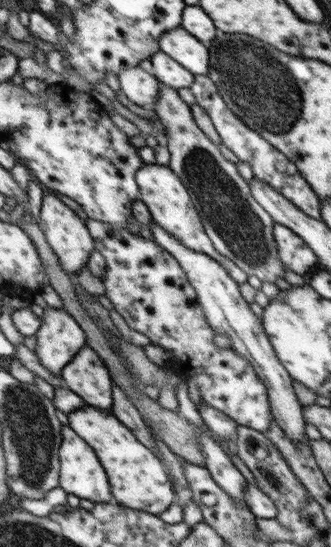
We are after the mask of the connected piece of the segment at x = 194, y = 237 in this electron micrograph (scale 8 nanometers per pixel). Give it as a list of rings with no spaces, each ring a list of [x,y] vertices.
[[[145,163],[142,168],[136,171],[135,179],[139,186],[139,200],[148,208],[153,222],[162,226],[172,236],[175,236],[186,248],[196,252],[203,252],[210,258],[220,262],[225,267],[230,278],[239,285],[248,280],[248,275],[241,268],[238,268],[213,247],[212,241],[203,227],[201,217],[198,215],[197,210],[194,209],[189,189],[185,187],[185,184],[182,184],[180,178],[174,174],[174,171],[169,166]]]

